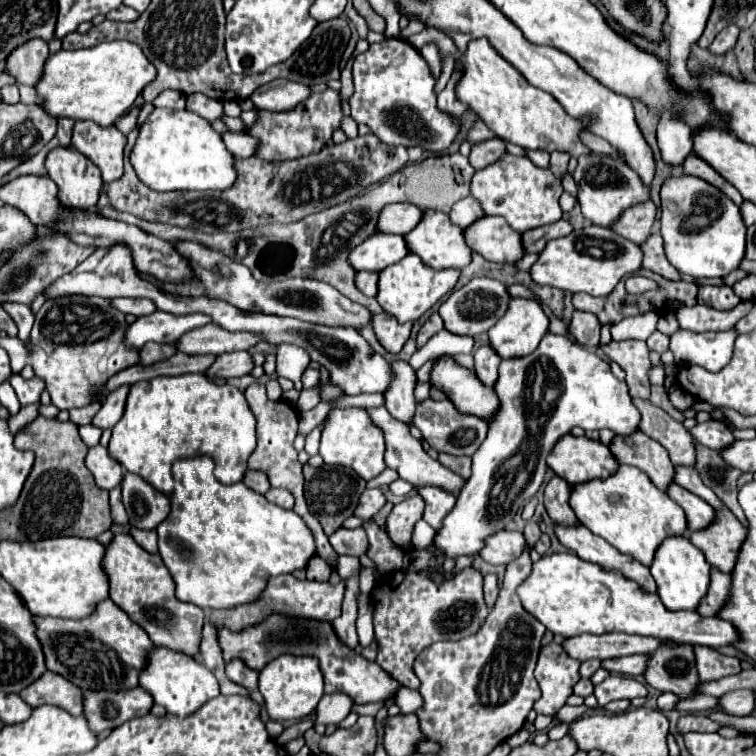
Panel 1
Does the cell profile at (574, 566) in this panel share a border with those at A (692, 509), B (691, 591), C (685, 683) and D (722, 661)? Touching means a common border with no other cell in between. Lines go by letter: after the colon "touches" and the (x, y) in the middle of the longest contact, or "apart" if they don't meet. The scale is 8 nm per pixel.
A: apart
B: touches (672, 609)
C: touches (686, 643)
D: touches (704, 645)

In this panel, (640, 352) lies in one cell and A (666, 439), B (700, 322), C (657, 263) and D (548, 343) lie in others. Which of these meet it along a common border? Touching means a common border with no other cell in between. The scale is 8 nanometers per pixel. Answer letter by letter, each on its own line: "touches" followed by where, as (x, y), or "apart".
A: touches (641, 397)
B: apart
C: apart
D: touches (627, 389)

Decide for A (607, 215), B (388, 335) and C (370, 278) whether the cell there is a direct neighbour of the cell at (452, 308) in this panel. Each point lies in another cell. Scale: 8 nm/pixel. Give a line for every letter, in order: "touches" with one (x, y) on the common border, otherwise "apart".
A: apart
B: apart
C: apart

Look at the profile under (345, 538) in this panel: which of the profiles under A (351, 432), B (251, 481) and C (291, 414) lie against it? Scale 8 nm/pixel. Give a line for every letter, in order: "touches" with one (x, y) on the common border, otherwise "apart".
A: apart
B: apart
C: touches (332, 547)

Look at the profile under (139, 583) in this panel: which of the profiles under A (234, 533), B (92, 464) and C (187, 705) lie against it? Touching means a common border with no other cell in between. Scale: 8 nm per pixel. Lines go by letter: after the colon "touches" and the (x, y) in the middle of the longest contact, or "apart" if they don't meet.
A: touches (174, 586)
B: apart
C: touches (175, 649)

